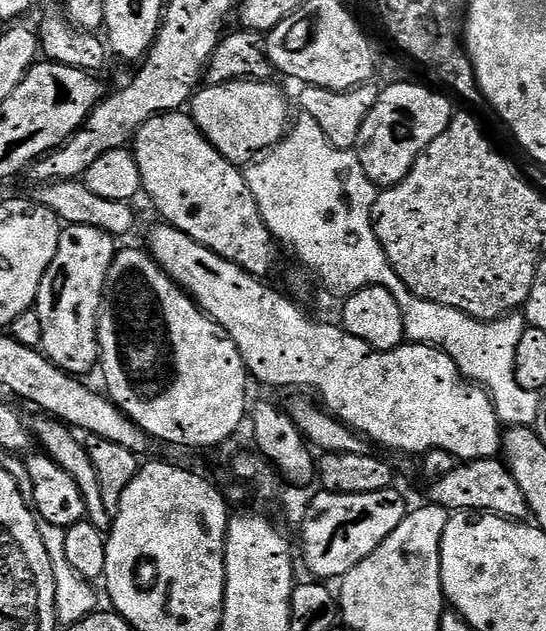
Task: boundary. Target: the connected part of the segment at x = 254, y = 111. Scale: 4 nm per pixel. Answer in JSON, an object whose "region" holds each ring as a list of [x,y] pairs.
{"region":[[[234,80],[228,84],[212,84],[200,87],[191,98],[189,115],[207,141],[231,164],[246,166],[260,154],[266,153],[286,137],[289,131],[291,112],[287,109],[287,96],[275,85],[265,80]]]}

